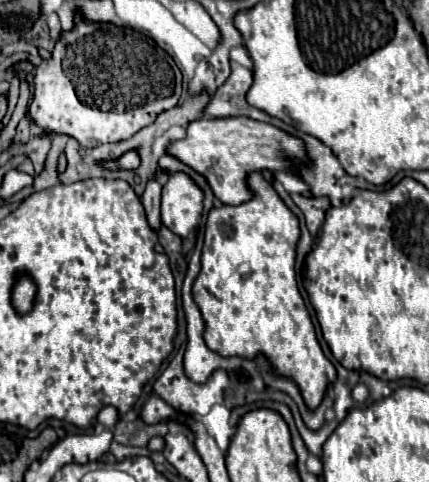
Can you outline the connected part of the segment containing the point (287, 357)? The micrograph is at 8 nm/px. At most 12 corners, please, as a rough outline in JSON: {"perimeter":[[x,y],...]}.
{"perimeter":[[250,174],[212,208],[204,340],[264,356],[316,410],[336,368],[294,272],[298,218]]}

